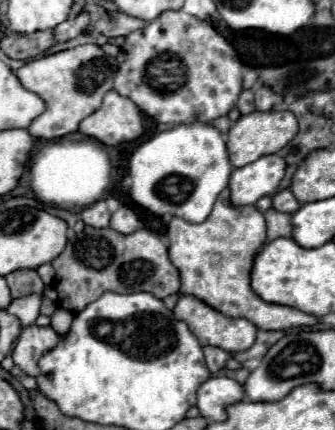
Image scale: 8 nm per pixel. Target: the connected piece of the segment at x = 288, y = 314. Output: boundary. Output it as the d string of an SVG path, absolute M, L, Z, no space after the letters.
M229 189L221 191L211 215L203 223L189 223L173 217L169 223L169 257L181 273L181 295L195 295L227 317L245 317L259 329L291 329L315 325L319 319L295 307L267 303L251 289L253 259L265 245L267 225L263 213L255 205L237 207L229 201Z

